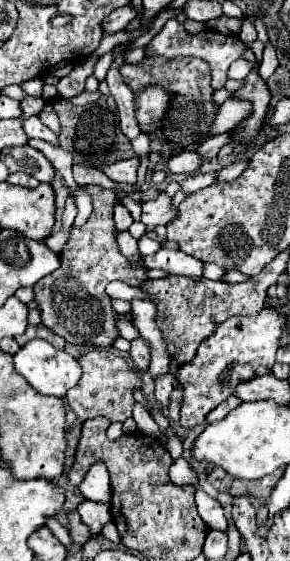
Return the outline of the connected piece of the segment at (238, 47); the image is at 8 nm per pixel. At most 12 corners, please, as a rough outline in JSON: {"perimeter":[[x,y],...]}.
{"perimeter":[[173,16],[145,56],[199,56],[211,66],[211,88],[247,50],[217,30],[189,34]]}

